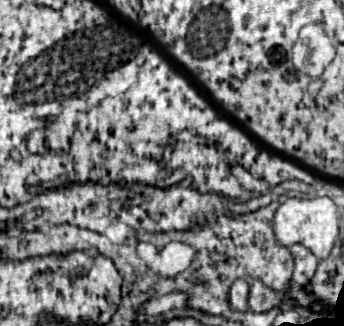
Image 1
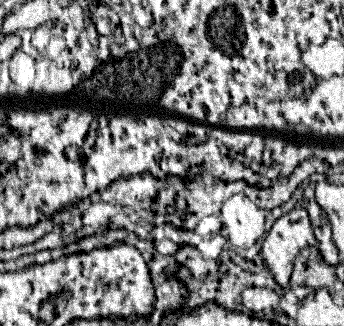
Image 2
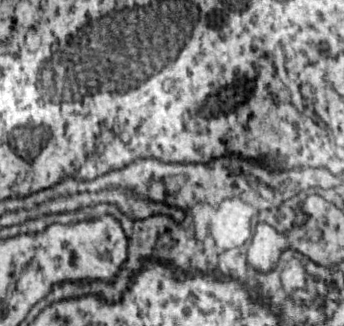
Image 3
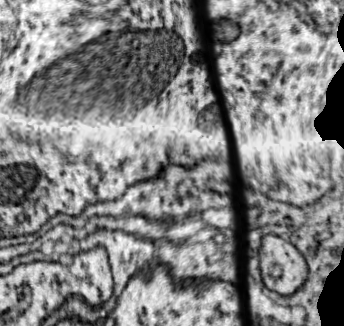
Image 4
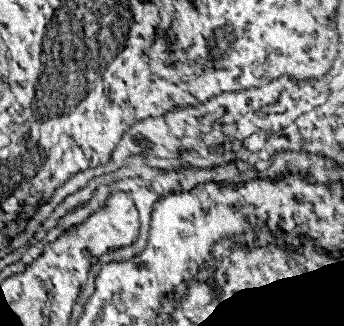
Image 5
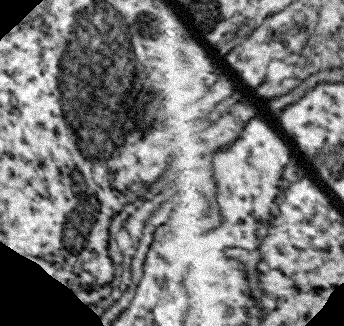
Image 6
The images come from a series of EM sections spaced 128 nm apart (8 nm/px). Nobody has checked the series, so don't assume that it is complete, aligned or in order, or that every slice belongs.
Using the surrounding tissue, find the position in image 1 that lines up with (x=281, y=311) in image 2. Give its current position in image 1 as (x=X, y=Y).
(x=246, y=307)

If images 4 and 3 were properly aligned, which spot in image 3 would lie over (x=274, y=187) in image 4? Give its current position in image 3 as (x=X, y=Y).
(x=314, y=147)

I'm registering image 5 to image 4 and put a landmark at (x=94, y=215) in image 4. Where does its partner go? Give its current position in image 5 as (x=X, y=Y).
(x=107, y=185)

